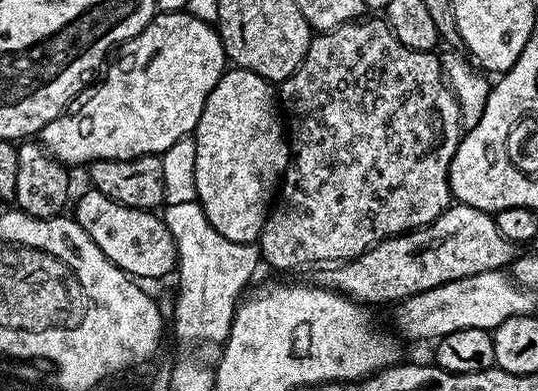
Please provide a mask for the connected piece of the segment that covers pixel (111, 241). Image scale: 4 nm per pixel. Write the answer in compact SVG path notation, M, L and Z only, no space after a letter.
M87 188L76 202L74 199L73 210L74 206L75 223L86 232L89 240L93 240L93 244L97 244L97 248L101 248L104 256L128 276L136 280L163 278L170 270L172 273L176 269L179 257L175 241L158 213L114 202L93 188Z

